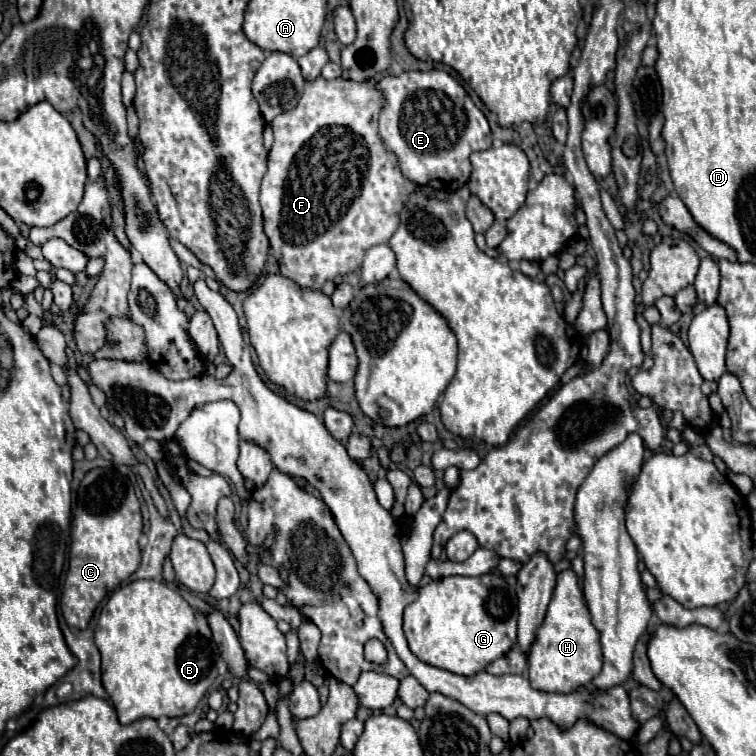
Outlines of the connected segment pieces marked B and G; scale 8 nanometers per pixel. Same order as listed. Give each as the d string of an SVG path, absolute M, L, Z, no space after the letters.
M134 580L114 590L100 612L94 640L102 654L102 684L118 712L120 724L130 724L140 718L158 720L160 716L178 718L190 714L218 676L218 648L206 616L192 608L176 590L156 580Z
M498 572L482 576L446 576L434 580L418 590L418 598L404 610L404 634L410 650L436 668L444 668L454 674L474 676L482 672L492 660L504 656L516 642L516 592L506 584Z

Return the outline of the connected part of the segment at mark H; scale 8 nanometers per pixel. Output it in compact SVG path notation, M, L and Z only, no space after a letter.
M564 570L558 574L558 584L554 596L548 604L546 618L536 630L536 640L528 650L528 672L530 684L542 692L568 694L586 686L602 670L602 650L600 632L592 624L590 610L586 606L582 588L574 570Z

